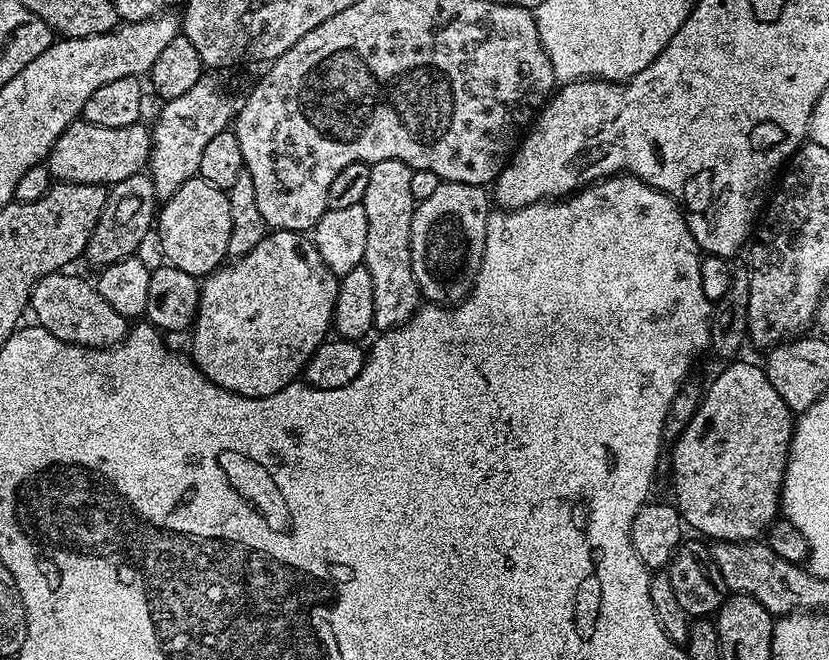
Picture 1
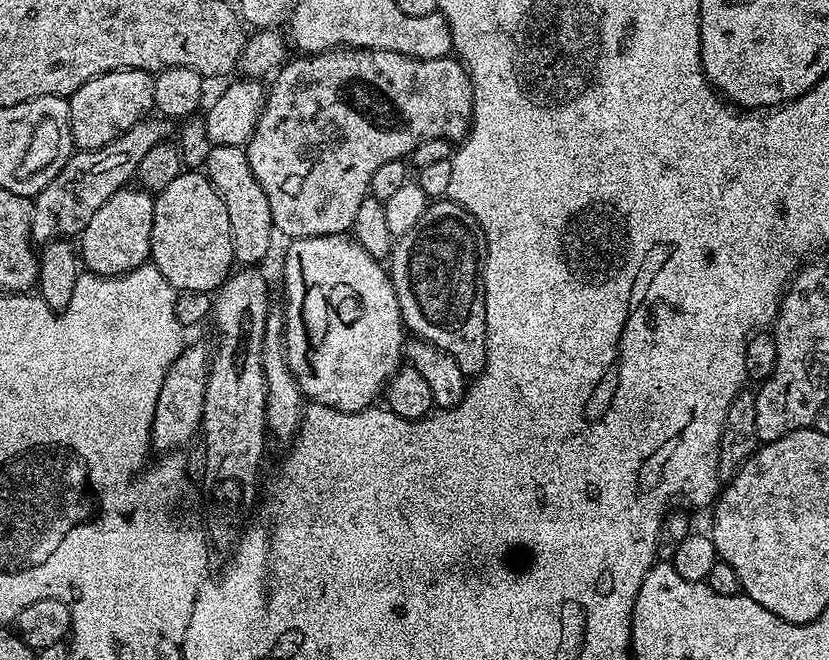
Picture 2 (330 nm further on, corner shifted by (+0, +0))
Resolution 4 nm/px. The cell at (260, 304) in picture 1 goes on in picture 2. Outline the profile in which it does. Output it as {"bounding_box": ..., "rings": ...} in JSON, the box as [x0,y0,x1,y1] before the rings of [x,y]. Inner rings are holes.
{"bounding_box":[284,235,406,412],"rings":[[[351,235],[339,236],[302,236],[291,241],[292,244],[284,252],[284,349],[290,370],[298,382],[300,391],[310,394],[311,403],[330,406],[334,410],[343,412],[360,412],[363,408],[373,407],[377,403],[376,395],[385,391],[386,385],[396,375],[402,366],[402,353],[406,343],[406,329],[404,319],[398,306],[396,291],[392,285],[392,277],[386,271],[385,265],[375,260]]]}

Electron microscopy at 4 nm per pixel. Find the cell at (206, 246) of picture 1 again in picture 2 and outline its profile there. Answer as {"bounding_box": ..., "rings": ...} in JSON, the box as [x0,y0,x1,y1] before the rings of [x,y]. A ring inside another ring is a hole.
{"bounding_box":[150,170,234,293],"rings":[[[184,170],[181,171],[178,178],[174,178],[174,182],[170,182],[170,186],[166,186],[166,190],[155,193],[154,196],[154,226],[150,230],[150,257],[151,263],[156,265],[156,269],[162,274],[162,278],[166,278],[166,282],[170,282],[170,286],[176,289],[177,293],[182,292],[207,292],[215,293],[220,285],[228,279],[234,268],[234,257],[232,254],[232,235],[230,234],[230,218],[226,214],[226,206],[222,202],[222,198],[216,193],[216,187],[208,181],[207,175],[200,170]]]}

